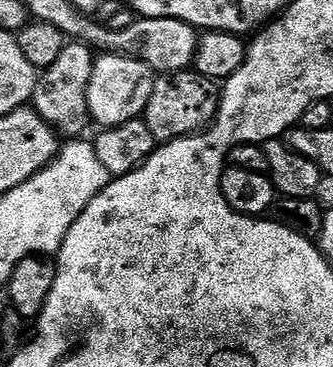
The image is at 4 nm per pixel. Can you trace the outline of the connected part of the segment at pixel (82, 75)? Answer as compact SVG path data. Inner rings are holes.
M71 40L64 45L61 56L57 56L55 63L38 75L33 108L51 125L51 129L60 135L79 136L82 135L79 133L89 126L91 113L87 89L94 67L95 58L92 48L82 42Z

